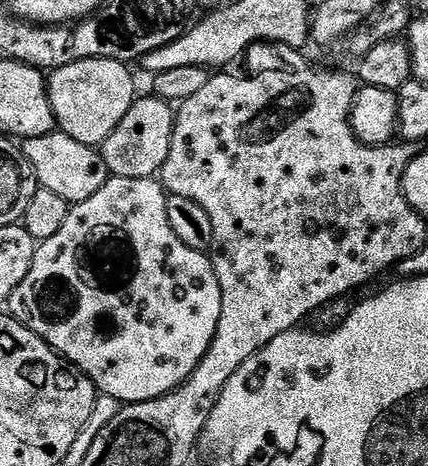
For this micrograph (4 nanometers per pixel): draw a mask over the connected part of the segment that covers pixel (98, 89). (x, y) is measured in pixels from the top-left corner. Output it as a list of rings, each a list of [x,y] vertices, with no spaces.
[[[85,59],[72,61],[72,65],[64,65],[49,72],[46,88],[57,130],[80,141],[80,145],[101,148],[102,142],[114,132],[120,121],[124,121],[124,113],[128,113],[128,109],[134,104],[134,75],[130,70],[127,64],[115,59]]]

